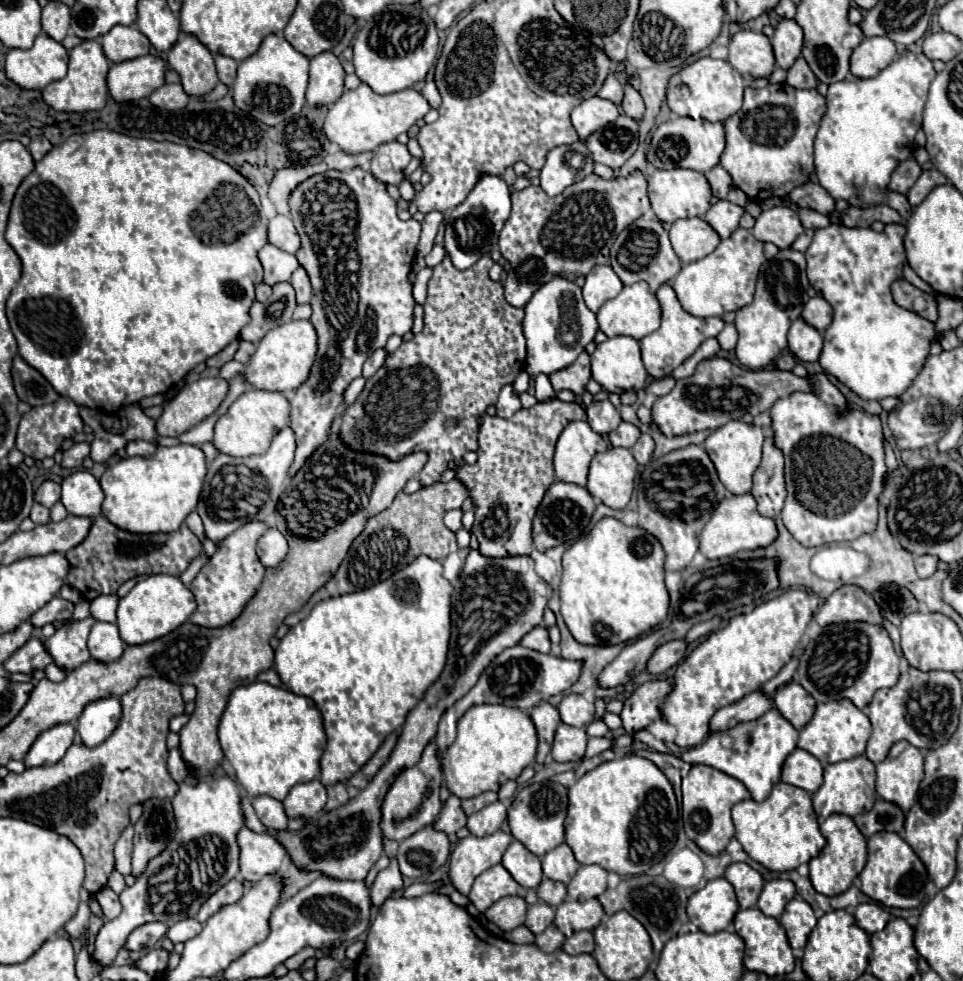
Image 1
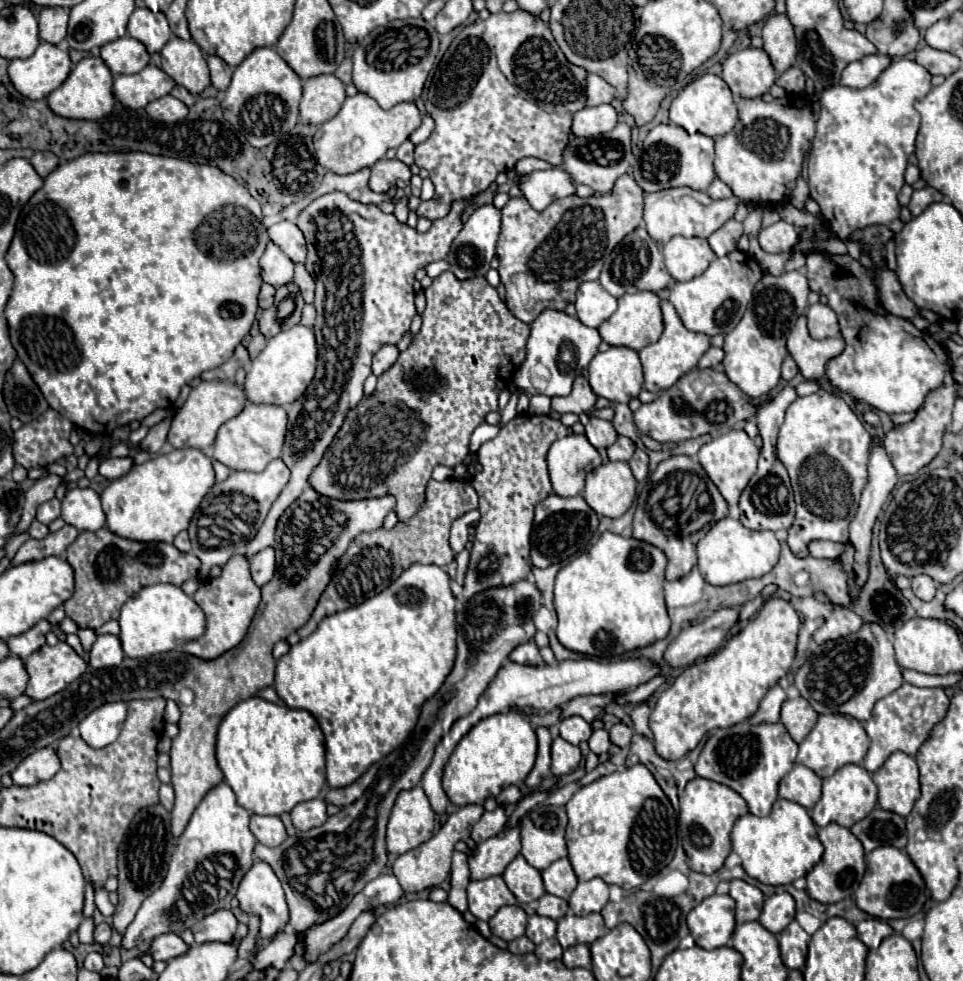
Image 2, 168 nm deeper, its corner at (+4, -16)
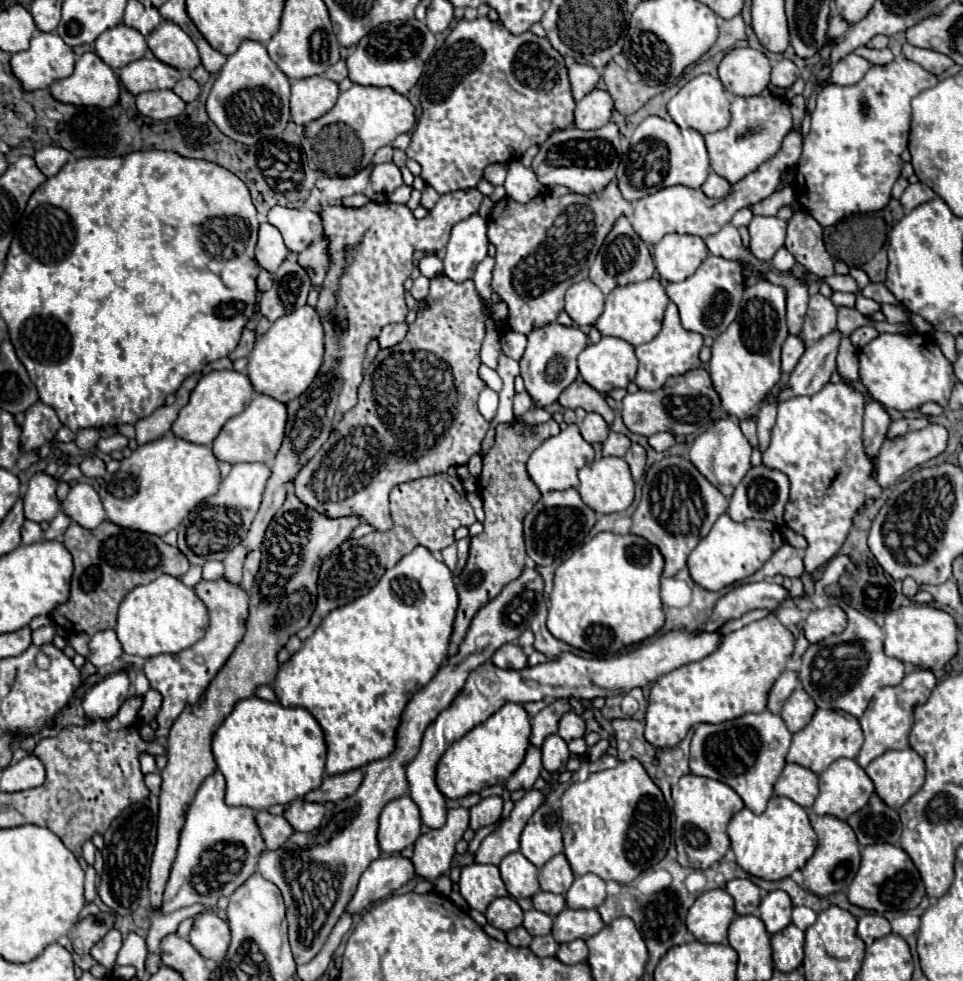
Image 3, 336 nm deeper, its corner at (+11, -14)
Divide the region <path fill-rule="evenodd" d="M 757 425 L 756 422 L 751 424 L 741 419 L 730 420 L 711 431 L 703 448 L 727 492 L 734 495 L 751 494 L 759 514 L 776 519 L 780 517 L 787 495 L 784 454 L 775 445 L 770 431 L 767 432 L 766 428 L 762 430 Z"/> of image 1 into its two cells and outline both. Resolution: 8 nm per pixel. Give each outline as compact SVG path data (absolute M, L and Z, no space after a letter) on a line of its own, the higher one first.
M741 419L730 420L720 428L711 431L703 444L704 450L715 466L718 479L731 494L747 494L751 490L752 476L760 464L767 432L766 428L762 430L757 425L756 422L751 424L743 422Z
M770 431L766 432L762 458L752 476L749 494L754 497L759 514L772 519L780 517L787 495L785 459Z

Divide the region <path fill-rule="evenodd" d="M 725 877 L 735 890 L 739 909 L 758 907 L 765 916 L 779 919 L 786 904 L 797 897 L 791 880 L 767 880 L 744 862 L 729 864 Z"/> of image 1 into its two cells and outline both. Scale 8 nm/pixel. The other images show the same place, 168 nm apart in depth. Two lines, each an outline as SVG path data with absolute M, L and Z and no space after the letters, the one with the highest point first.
M735 862L727 866L725 877L735 890L739 909L756 907L762 887L767 880L760 872L747 863Z
M768 879L764 883L764 887L762 887L756 907L765 916L779 919L786 904L795 897L797 897L797 890L791 880Z

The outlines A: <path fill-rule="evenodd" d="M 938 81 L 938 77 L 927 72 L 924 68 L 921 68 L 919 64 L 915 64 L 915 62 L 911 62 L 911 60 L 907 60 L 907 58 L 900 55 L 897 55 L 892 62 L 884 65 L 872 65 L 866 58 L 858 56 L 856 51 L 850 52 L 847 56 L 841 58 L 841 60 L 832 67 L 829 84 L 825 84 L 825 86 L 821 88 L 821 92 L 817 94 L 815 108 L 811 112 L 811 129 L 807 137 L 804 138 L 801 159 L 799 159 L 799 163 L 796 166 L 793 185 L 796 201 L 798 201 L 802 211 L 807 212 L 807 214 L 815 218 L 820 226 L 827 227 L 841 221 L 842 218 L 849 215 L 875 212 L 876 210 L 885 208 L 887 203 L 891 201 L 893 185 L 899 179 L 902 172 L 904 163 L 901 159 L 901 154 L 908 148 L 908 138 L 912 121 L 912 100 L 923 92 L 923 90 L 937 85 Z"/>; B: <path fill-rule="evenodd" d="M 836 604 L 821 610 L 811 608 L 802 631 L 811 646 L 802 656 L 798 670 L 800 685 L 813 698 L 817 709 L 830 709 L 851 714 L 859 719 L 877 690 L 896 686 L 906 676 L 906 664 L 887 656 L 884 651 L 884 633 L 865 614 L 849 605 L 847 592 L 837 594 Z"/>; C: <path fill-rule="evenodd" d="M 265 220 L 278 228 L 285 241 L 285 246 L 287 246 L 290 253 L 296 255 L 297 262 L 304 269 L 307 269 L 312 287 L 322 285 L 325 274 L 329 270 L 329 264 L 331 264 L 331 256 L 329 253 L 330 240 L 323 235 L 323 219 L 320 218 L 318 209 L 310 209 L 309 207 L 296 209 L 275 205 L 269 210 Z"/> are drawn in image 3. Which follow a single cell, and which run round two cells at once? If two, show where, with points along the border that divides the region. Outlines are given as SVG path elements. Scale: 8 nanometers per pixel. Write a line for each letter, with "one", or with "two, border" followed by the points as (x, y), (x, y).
A: two, border (872, 65), (852, 84), (839, 85), (830, 82)
B: two, border (837, 602), (846, 615), (846, 628), (839, 633), (829, 635), (811, 644)
C: two, border (322, 235), (314, 239), (296, 255)

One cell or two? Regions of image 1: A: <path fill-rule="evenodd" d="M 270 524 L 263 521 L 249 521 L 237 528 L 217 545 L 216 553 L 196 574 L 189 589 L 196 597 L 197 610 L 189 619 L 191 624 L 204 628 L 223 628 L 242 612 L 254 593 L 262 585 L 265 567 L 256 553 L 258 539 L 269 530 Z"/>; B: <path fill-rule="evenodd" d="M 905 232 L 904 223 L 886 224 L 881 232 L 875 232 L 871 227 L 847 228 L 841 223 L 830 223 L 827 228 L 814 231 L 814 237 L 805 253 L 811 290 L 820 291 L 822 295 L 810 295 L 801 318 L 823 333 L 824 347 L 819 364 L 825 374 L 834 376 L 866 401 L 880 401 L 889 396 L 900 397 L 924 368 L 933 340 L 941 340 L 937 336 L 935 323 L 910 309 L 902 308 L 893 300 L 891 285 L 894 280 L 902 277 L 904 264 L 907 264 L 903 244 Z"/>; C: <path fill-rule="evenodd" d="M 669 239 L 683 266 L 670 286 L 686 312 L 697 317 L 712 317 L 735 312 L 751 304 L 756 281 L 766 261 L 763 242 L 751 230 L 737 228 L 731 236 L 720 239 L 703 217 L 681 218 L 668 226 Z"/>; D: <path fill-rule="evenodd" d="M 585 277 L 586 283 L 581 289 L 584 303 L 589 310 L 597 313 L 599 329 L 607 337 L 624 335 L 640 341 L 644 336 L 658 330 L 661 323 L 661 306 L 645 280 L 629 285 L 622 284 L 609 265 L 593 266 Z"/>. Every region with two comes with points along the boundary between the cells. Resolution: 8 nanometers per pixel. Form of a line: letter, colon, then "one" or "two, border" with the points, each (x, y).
A: one
B: two, border (821, 296), (832, 309), (832, 319), (823, 333)
C: two, border (721, 239), (715, 248), (705, 256), (683, 265)
D: two, border (625, 285), (613, 297), (608, 299), (599, 308), (597, 313)

